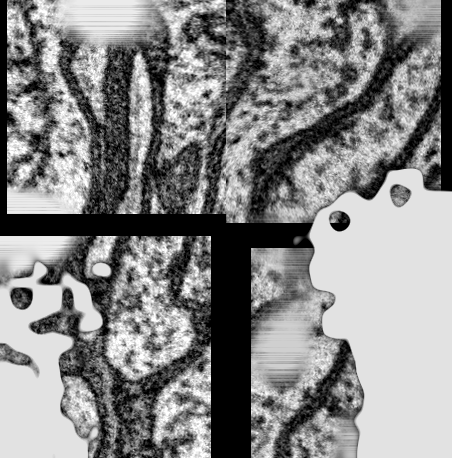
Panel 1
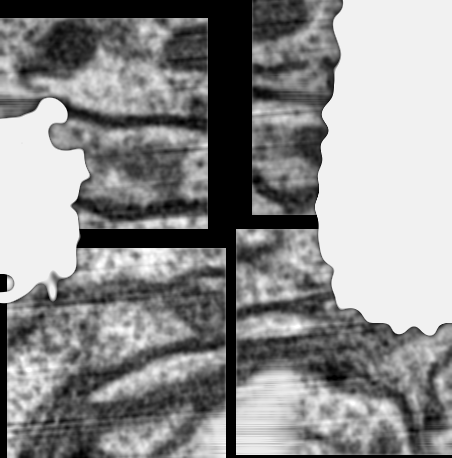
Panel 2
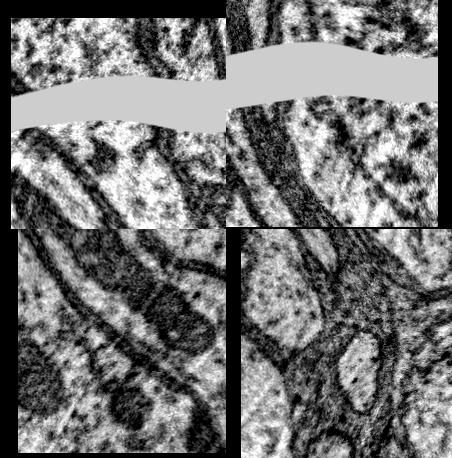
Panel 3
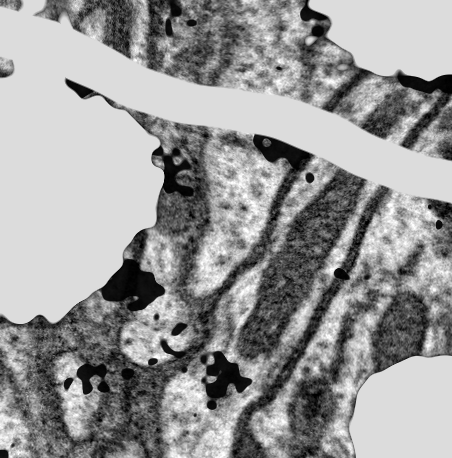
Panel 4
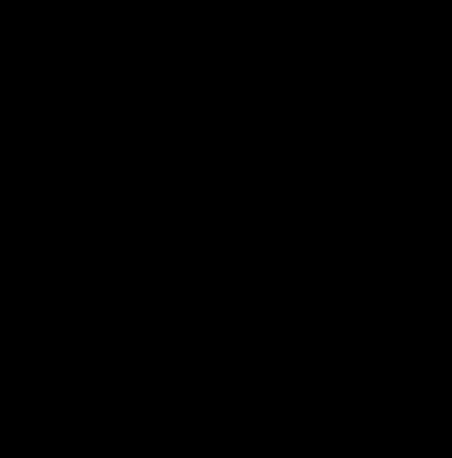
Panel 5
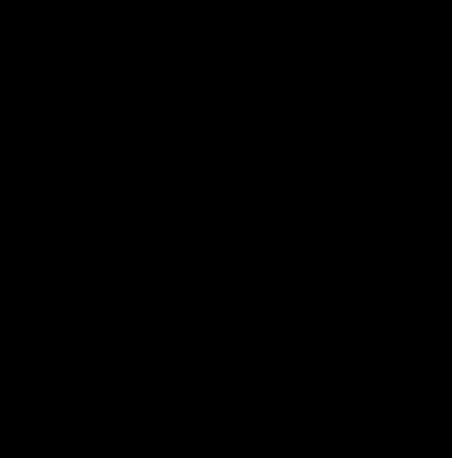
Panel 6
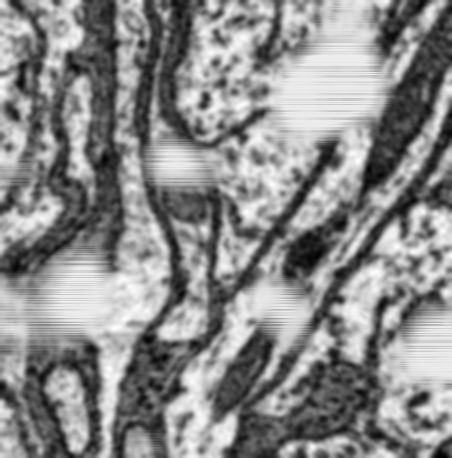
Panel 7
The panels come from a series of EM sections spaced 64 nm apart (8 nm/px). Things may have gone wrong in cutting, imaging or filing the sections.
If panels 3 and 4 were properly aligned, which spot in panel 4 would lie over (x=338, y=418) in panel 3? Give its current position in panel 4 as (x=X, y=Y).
(x=110, y=439)

